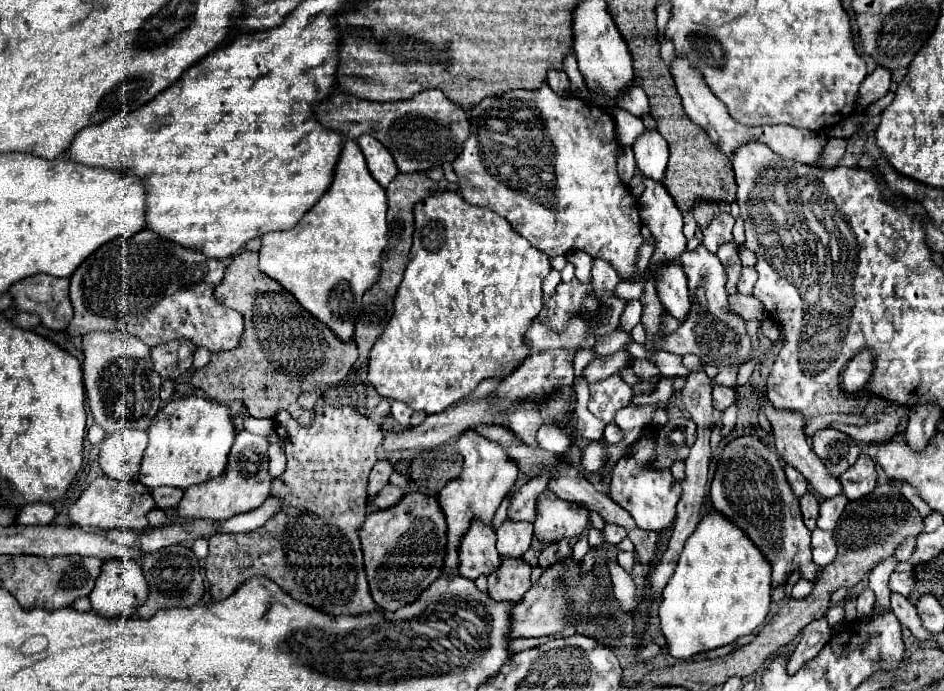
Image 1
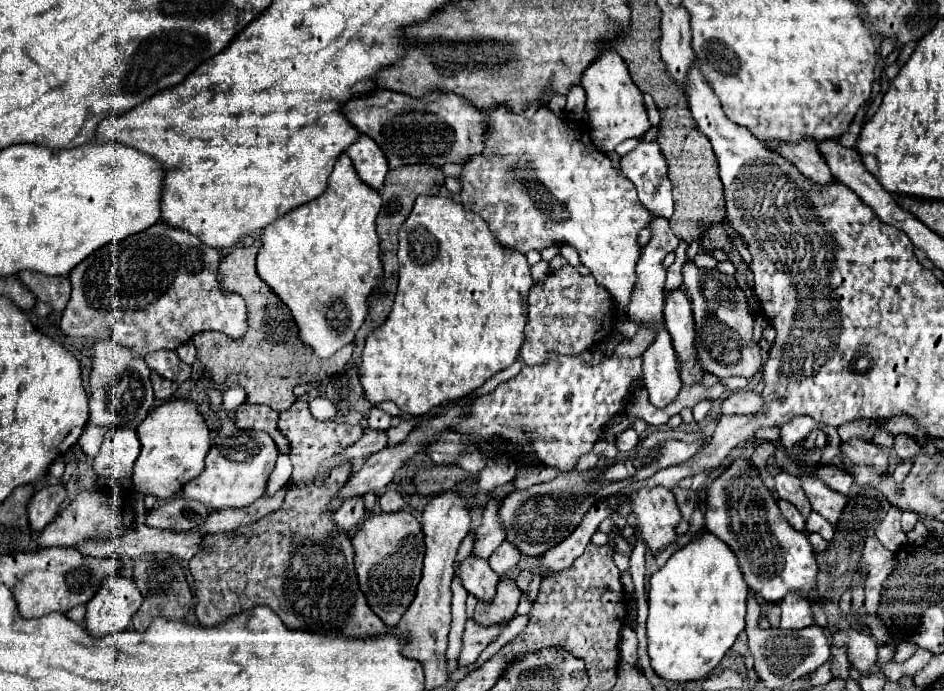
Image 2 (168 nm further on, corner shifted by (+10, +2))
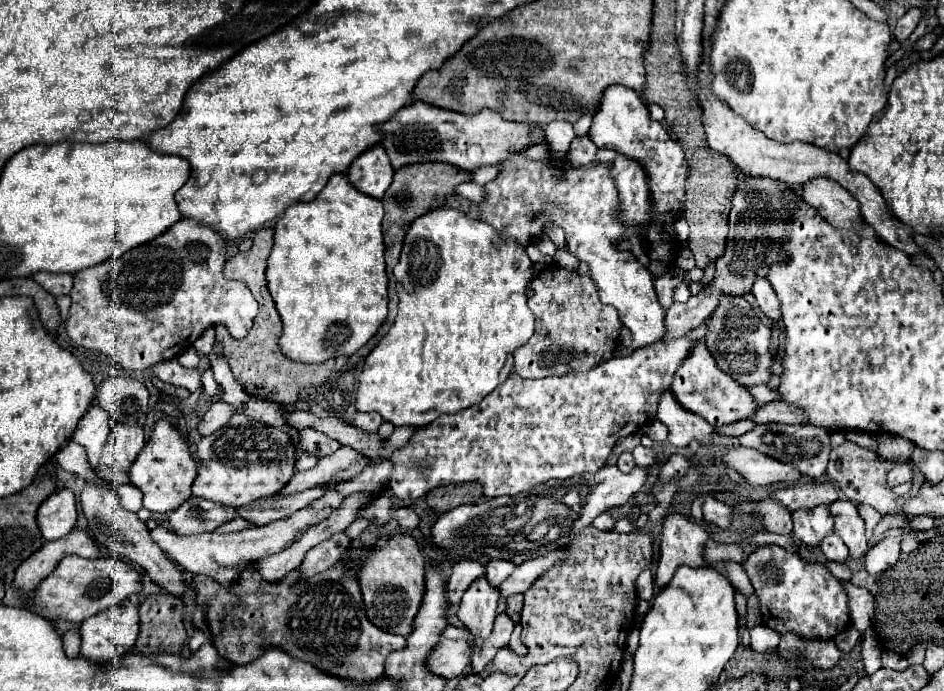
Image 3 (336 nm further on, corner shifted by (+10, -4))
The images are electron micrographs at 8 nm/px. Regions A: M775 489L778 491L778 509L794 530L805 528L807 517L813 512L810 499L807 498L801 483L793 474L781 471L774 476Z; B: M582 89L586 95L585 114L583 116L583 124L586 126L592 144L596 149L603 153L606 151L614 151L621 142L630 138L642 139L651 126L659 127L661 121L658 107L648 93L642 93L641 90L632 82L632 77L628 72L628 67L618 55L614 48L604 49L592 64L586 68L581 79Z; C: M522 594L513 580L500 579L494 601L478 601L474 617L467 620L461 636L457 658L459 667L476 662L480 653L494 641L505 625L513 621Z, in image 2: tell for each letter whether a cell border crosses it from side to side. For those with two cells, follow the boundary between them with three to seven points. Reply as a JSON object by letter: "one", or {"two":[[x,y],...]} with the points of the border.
{"A":{"two":[[780,498],[786,499],[805,519]]},"B":{"two":[[644,94],[642,100],[651,125]]},"C":{"two":[[473,618],[482,626],[504,625]]}}

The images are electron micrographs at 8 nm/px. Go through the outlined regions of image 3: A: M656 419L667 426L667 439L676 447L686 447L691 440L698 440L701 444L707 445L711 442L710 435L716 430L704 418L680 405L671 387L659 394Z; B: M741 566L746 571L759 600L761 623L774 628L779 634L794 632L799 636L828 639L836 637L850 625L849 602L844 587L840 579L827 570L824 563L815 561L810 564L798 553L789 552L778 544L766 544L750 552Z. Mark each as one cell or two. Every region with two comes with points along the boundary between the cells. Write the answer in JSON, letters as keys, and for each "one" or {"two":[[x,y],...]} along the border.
{"A":"one","B":"one"}

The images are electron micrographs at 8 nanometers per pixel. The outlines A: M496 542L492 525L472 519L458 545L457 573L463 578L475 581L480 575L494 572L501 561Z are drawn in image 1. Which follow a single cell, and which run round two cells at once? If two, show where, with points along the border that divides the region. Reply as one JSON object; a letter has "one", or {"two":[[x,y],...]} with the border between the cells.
{"A":"one"}

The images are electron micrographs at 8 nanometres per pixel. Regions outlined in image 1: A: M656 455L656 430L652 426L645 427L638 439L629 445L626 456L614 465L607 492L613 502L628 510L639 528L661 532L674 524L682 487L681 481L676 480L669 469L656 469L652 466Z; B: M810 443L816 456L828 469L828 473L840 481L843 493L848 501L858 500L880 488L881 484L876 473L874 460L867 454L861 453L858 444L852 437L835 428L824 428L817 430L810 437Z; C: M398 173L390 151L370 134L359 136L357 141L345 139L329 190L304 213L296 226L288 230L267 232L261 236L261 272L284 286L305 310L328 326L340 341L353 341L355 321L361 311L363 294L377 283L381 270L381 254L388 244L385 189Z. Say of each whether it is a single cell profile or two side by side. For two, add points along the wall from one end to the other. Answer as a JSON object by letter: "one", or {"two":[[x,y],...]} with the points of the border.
{"A":"one","B":{"two":[[861,453],[849,466],[839,478]]},"C":{"two":[[357,141],[356,144],[363,155],[364,164],[368,172],[384,189]]}}

